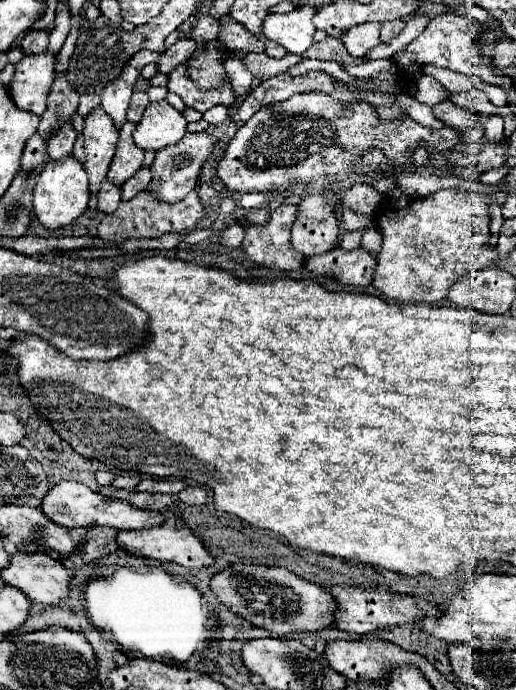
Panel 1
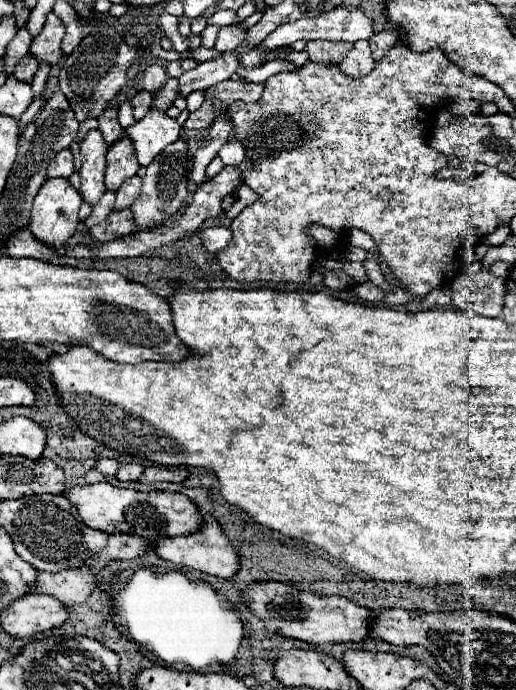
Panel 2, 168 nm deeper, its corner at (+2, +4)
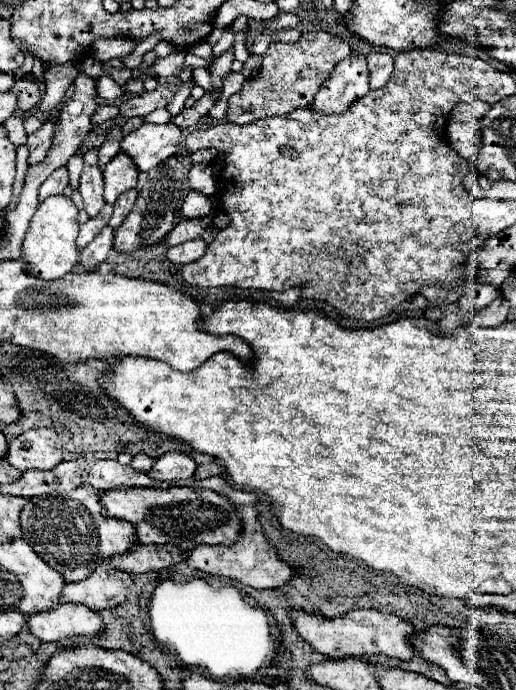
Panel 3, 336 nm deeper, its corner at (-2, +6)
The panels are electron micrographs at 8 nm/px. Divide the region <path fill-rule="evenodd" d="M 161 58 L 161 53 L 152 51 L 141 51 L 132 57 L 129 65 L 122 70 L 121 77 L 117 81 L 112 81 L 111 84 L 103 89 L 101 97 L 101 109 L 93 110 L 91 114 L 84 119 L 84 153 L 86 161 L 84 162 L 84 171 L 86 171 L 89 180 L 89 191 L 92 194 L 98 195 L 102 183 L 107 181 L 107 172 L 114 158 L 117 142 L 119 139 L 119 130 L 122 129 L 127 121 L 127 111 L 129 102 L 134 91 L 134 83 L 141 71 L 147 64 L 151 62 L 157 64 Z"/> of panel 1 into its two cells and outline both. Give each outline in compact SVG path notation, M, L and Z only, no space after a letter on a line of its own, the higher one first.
M146 50L134 54L129 65L122 70L121 77L103 89L100 96L101 110L110 116L111 121L114 122L115 130L122 129L127 121L127 111L134 91L134 83L141 76L140 72L144 66L151 62L157 64L160 58L161 53Z
M101 109L93 110L84 119L84 171L89 180L89 191L98 195L102 183L107 181L107 172L114 158L119 131L115 130L110 116Z

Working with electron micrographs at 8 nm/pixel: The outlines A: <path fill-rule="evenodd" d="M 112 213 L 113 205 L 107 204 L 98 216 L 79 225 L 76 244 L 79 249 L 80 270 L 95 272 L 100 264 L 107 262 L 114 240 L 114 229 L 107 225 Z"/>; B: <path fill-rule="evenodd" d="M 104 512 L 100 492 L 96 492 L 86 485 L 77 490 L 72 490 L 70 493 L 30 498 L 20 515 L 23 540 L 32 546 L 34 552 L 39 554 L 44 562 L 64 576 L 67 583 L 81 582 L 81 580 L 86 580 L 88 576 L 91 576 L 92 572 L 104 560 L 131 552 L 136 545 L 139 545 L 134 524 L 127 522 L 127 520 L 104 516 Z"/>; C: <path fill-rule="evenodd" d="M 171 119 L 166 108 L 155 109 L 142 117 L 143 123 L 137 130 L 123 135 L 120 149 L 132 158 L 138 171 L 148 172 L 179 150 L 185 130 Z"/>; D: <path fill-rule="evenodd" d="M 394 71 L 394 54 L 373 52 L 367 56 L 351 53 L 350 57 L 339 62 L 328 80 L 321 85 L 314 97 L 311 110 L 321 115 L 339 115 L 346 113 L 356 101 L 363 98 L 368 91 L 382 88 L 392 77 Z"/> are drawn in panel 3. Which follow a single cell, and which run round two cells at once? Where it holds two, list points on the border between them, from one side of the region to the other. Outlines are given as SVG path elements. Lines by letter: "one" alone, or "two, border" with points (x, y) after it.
A: two, border (107, 225), (93, 238), (79, 251)
B: one
C: two, border (170, 121), (156, 123), (143, 123)
D: two, border (365, 56), (368, 73), (370, 90)

